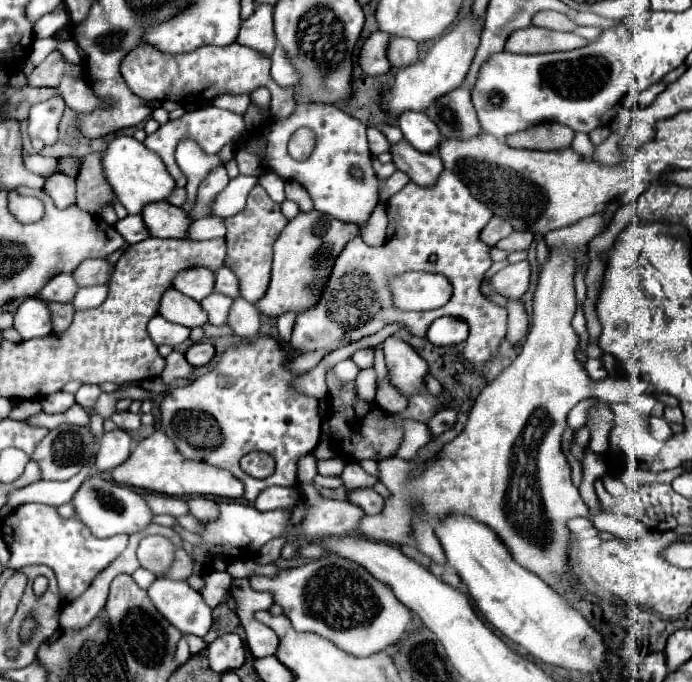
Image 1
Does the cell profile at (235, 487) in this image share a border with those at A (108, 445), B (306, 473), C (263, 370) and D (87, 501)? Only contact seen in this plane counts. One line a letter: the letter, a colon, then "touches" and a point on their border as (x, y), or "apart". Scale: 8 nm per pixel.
A: touches (126, 459)
B: apart
C: touches (204, 461)
D: touches (127, 485)

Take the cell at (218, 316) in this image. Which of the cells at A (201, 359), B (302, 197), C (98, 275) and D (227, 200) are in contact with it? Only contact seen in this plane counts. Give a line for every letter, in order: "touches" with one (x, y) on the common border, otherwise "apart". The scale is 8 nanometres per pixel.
A: apart
B: apart
C: apart
D: apart

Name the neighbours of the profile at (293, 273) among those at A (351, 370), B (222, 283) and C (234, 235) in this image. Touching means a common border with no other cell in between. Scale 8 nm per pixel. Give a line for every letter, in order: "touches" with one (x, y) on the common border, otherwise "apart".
A: apart
B: apart
C: touches (271, 264)

